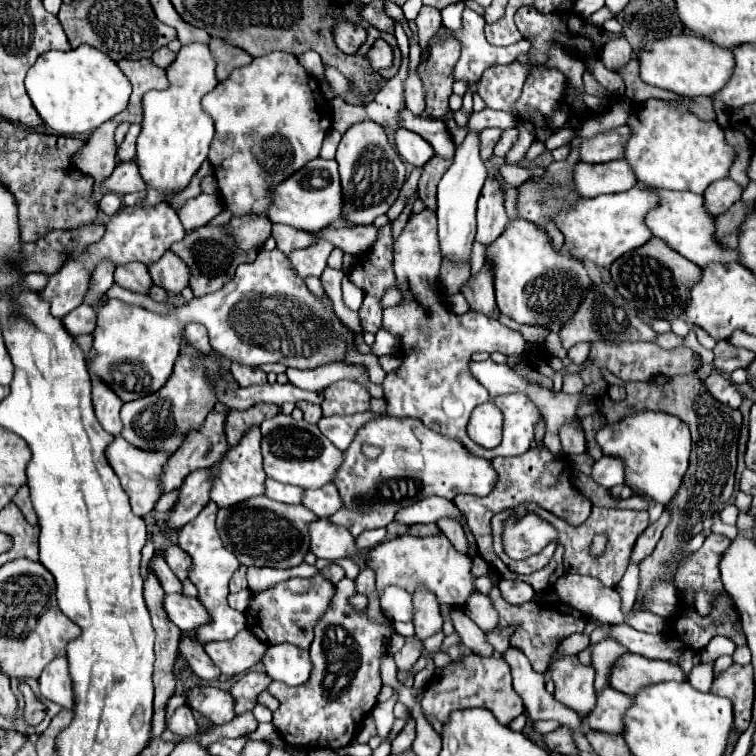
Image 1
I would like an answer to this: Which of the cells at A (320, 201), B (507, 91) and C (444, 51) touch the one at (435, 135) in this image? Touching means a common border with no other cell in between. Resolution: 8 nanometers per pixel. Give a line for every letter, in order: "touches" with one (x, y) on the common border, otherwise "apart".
A: apart
B: apart
C: touches (434, 117)

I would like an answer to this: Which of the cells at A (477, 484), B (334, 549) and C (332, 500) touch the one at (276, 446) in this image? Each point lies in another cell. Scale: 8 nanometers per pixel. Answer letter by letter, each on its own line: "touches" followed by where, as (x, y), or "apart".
A: touches (339, 467)
B: apart
C: touches (317, 487)

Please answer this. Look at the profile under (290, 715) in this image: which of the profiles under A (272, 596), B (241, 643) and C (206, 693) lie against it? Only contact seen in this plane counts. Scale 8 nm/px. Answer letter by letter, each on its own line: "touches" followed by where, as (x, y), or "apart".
A: touches (320, 616)
B: apart
C: apart

